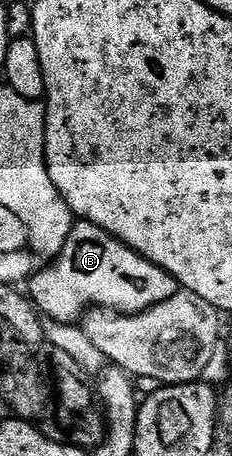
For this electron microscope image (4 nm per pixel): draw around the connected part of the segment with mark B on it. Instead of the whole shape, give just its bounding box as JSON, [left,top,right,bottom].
[26,221,181,325]

